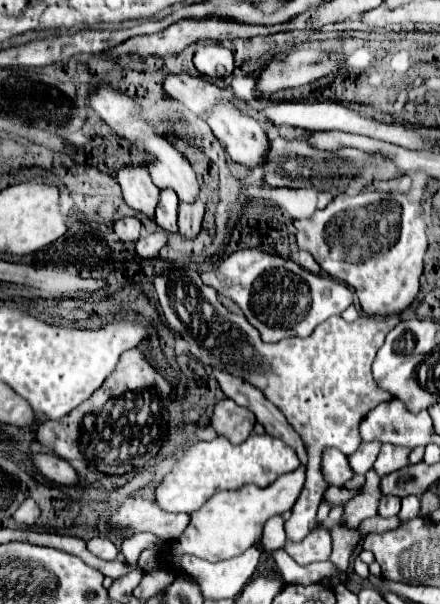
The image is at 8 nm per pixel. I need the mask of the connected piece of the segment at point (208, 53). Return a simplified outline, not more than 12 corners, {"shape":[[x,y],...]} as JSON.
{"shape":[[213,40],[199,44],[193,64],[207,78],[235,68],[231,50]]}

